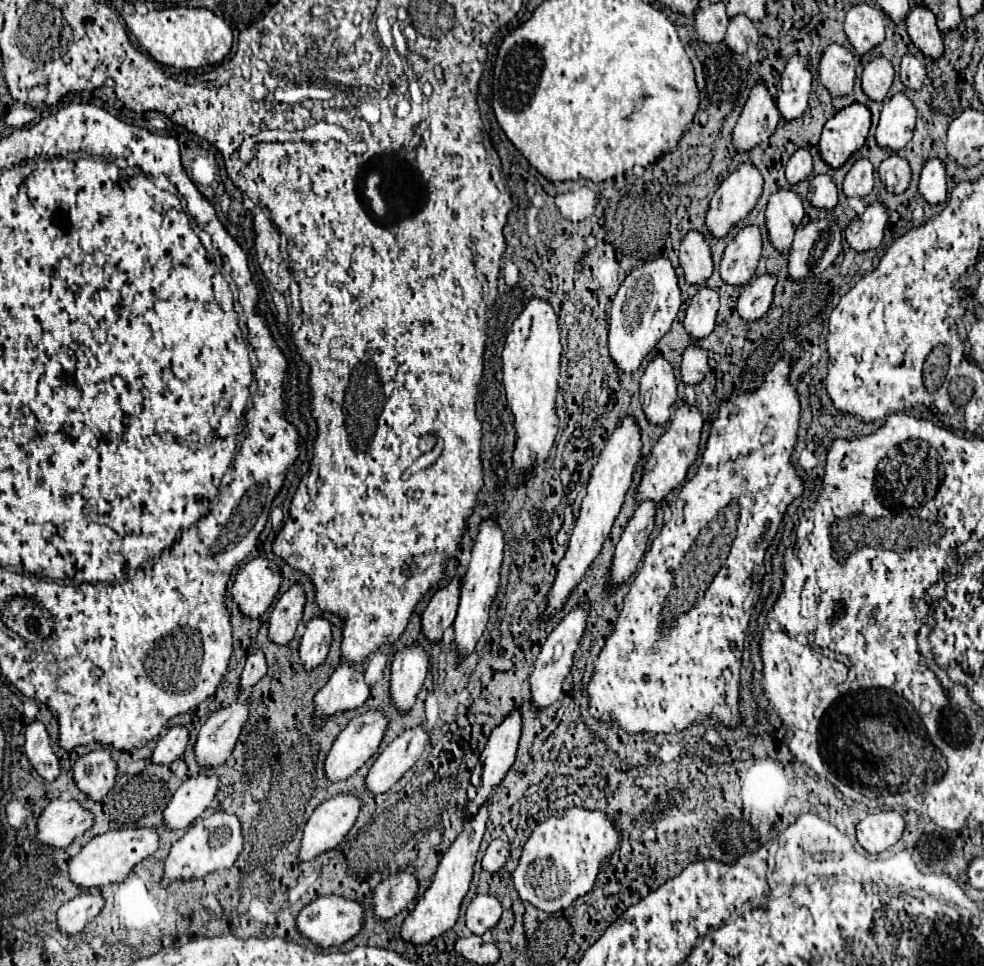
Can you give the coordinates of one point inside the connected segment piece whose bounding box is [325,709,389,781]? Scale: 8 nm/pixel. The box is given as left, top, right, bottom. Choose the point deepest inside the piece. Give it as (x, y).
(358, 742)

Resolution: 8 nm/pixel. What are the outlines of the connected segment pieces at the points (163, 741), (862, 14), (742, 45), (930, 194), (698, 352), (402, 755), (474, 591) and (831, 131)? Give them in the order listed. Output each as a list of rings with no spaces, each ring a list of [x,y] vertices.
[[[183,725],[169,727],[165,731],[165,735],[161,735],[161,739],[159,739],[159,743],[153,751],[151,761],[155,761],[155,763],[173,763],[175,759],[179,759],[183,755],[187,743],[189,743],[187,727],[183,727]]]
[[[859,3],[845,17],[845,33],[859,55],[865,55],[885,39],[885,23],[879,9]]]
[[[737,15],[729,21],[725,43],[735,53],[745,53],[749,45],[757,45],[757,29],[747,15]]]
[[[933,157],[925,163],[919,181],[919,193],[931,203],[943,203],[947,195],[947,169],[939,157]]]
[[[697,343],[689,345],[683,353],[683,363],[681,363],[681,375],[685,385],[695,385],[701,383],[705,373],[709,371],[707,365],[707,351],[701,349]]]
[[[417,725],[405,729],[395,741],[391,741],[369,769],[369,775],[365,779],[367,789],[375,795],[391,789],[405,775],[405,771],[411,769],[413,763],[421,757],[429,735],[431,729],[427,725]]]
[[[487,517],[479,523],[477,539],[471,549],[471,561],[463,579],[461,587],[461,601],[455,617],[455,641],[457,641],[457,651],[459,655],[467,655],[475,649],[479,637],[483,635],[483,629],[489,621],[489,607],[491,601],[497,593],[497,583],[499,583],[499,567],[503,559],[503,529],[499,527],[497,517]]]
[[[851,103],[837,111],[823,127],[819,153],[831,167],[841,167],[851,153],[863,147],[871,127],[871,111],[863,103]]]

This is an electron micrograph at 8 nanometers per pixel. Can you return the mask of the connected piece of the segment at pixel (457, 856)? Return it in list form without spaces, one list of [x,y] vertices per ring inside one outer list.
[[[485,801],[485,805],[481,805],[481,809],[473,817],[469,817],[465,821],[461,835],[455,839],[455,843],[443,855],[443,859],[441,859],[441,863],[437,867],[437,873],[435,873],[435,877],[431,881],[431,887],[417,901],[415,909],[409,913],[409,917],[405,919],[403,927],[401,927],[401,937],[405,941],[411,941],[411,943],[427,943],[427,941],[431,941],[435,937],[441,937],[445,931],[449,931],[455,925],[455,921],[459,917],[461,901],[467,895],[469,885],[471,885],[475,855],[477,855],[477,849],[479,849],[479,845],[483,841],[485,823],[489,819],[489,805],[491,803]]]

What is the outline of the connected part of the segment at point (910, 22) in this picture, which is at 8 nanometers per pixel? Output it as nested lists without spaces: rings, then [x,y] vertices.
[[[911,5],[905,23],[913,45],[917,45],[927,57],[937,59],[943,51],[943,39],[941,39],[941,31],[937,29],[933,11],[925,5]]]

